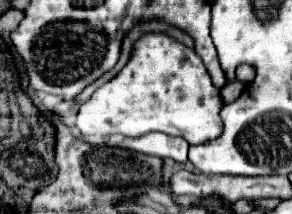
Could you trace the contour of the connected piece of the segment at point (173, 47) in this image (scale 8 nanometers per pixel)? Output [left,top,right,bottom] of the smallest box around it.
[74,35,220,145]

